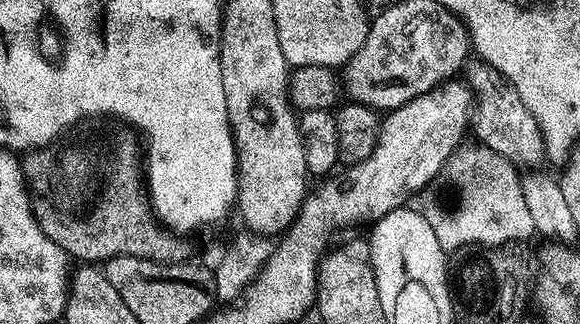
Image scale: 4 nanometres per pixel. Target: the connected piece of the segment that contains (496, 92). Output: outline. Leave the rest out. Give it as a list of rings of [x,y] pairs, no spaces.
[[[473,60],[467,66],[467,73],[466,84],[472,92],[474,102],[470,110],[470,129],[473,134],[476,132],[475,140],[510,162],[521,166],[530,165],[526,167],[539,166],[536,164],[545,160],[543,135],[534,115],[518,97],[518,91],[514,91],[510,82],[485,61]]]

